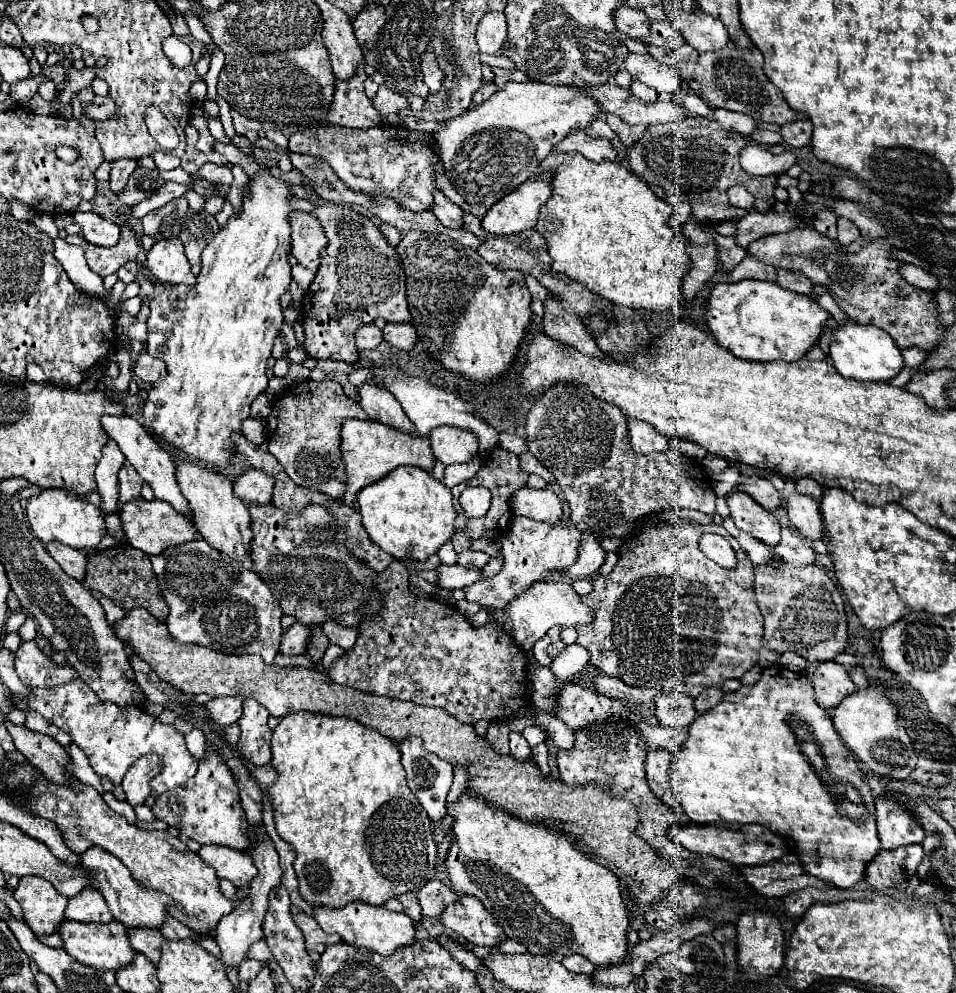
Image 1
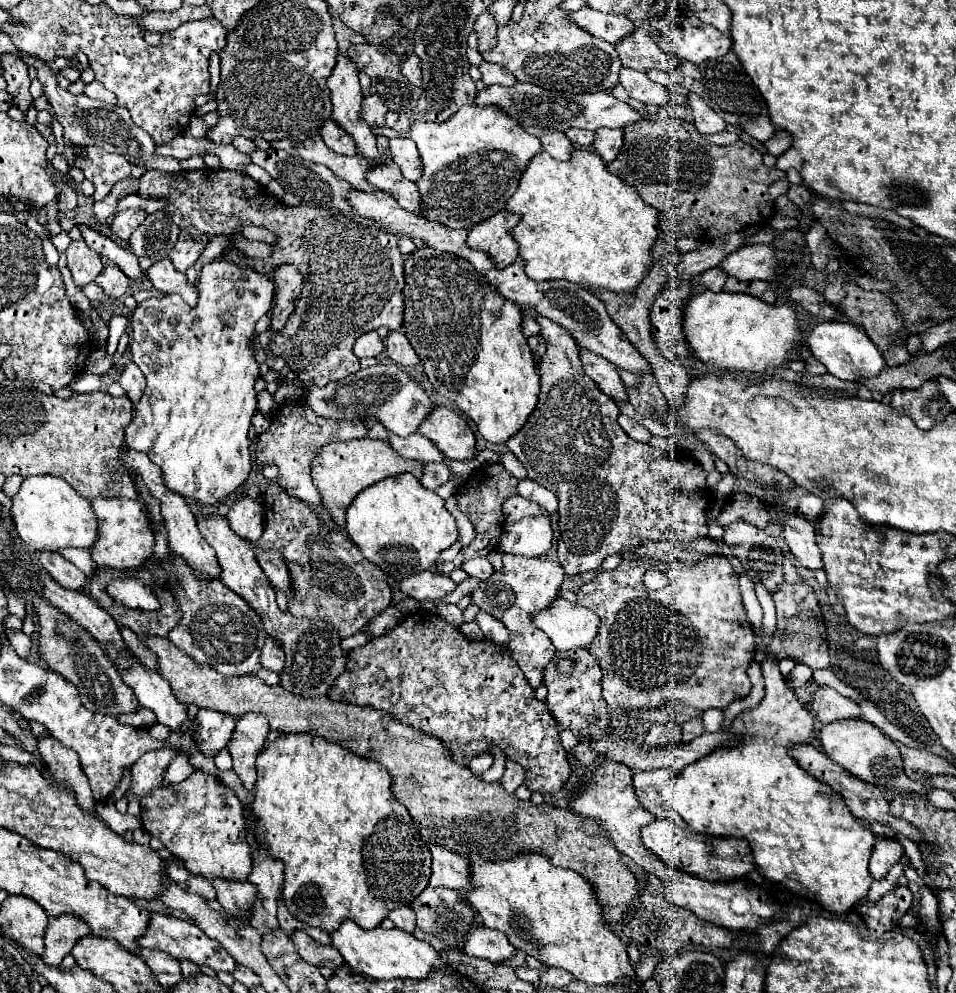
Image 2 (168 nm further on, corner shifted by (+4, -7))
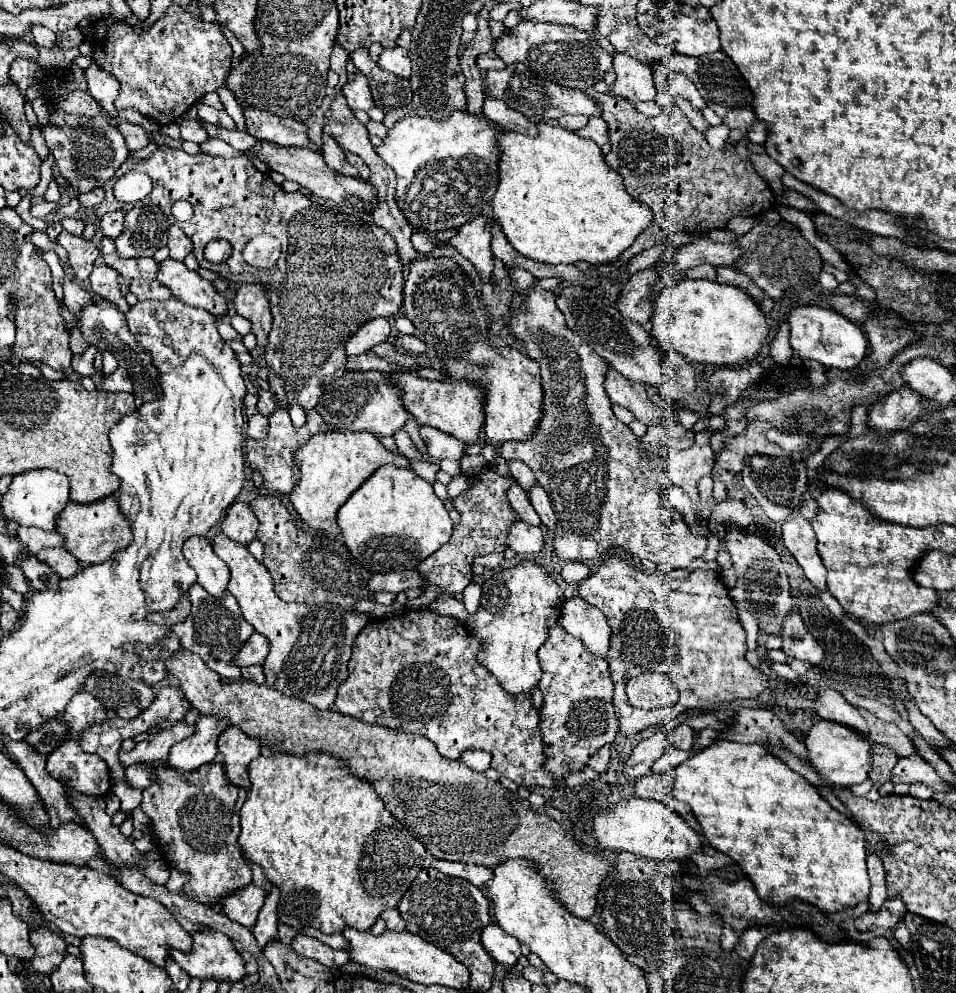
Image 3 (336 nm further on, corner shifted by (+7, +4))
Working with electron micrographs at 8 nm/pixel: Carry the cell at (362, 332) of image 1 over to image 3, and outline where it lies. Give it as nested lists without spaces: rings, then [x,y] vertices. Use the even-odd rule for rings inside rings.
[[[371,319],[369,323],[365,323],[345,345],[349,357],[351,355],[359,355],[359,353],[365,353],[369,351],[371,347],[375,347],[377,343],[383,343],[391,333],[391,325],[387,319]]]

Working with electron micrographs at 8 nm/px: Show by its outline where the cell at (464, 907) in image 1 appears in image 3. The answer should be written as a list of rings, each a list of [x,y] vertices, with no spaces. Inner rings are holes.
[[[495,923],[487,925],[487,929],[483,929],[483,933],[481,933],[481,945],[485,945],[485,951],[491,953],[493,961],[497,961],[497,963],[515,965],[517,959],[521,957],[519,939],[515,939],[509,933],[505,933]]]

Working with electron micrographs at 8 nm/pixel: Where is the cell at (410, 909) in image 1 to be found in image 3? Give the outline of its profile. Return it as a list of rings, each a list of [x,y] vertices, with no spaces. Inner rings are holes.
[[[385,909],[385,913],[381,913],[381,919],[385,919],[387,929],[393,929],[393,931],[405,929],[405,921],[401,919],[401,913],[397,913],[397,909]]]

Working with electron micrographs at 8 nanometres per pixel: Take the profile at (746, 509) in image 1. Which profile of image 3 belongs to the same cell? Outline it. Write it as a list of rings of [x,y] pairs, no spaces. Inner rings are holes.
[[[725,529],[723,545],[731,553],[733,567],[737,571],[737,585],[729,591],[731,599],[737,603],[737,607],[745,605],[743,601],[755,601],[753,605],[775,605],[775,609],[769,609],[767,619],[759,619],[759,629],[767,633],[779,633],[785,615],[793,609],[789,575],[783,567],[779,553],[761,535],[743,529]]]

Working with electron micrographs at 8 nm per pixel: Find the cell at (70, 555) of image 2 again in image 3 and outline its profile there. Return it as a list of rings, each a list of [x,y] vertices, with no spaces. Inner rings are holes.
[[[19,527],[17,537],[21,537],[25,547],[33,554],[37,554],[41,547],[65,547],[65,539],[61,539],[57,531],[49,533],[33,527]]]

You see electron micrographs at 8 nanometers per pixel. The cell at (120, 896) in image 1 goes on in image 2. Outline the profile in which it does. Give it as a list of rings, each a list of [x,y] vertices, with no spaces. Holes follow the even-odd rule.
[[[152,914],[148,932],[140,938],[140,946],[150,948],[150,950],[162,950],[176,960],[190,960],[196,966],[210,966],[216,972],[232,974],[238,966],[236,960],[232,960],[232,956],[220,946],[220,942],[208,938],[194,922],[180,920],[180,918],[174,918],[174,916],[166,916],[166,914]]]

